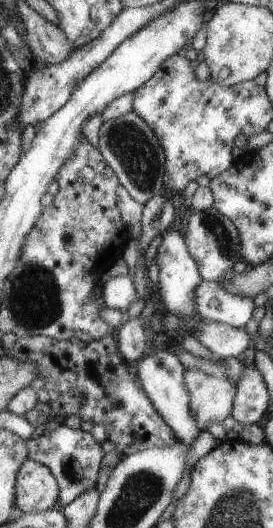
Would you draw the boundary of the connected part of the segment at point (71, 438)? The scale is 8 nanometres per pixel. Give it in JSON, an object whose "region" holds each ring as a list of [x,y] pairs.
{"region":[[[61,423],[54,430],[42,432],[38,437],[30,437],[25,441],[28,447],[27,459],[50,468],[50,471],[55,475],[55,479],[57,479],[60,489],[56,505],[58,508],[69,505],[79,494],[83,494],[89,490],[89,487],[95,485],[103,451],[89,432],[85,432],[81,428],[72,429]]]}

